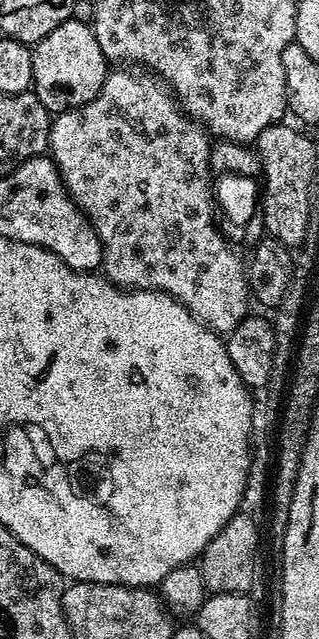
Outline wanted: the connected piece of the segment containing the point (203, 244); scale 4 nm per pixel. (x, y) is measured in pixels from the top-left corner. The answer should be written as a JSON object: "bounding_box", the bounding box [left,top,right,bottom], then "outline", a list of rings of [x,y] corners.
{"bounding_box":[48,66,248,334],"outline":[[[122,66],[119,67],[119,72],[114,72],[114,70],[107,71],[106,81],[104,86],[100,86],[100,94],[96,94],[96,98],[92,102],[88,102],[84,106],[79,108],[69,108],[67,112],[59,112],[53,117],[52,123],[50,125],[50,146],[48,149],[48,155],[51,160],[54,161],[55,166],[58,167],[58,172],[62,176],[62,184],[66,187],[66,191],[70,193],[70,197],[74,200],[74,205],[82,211],[83,214],[90,220],[90,224],[96,230],[96,234],[100,238],[102,243],[102,266],[101,271],[104,273],[107,280],[117,284],[119,288],[124,288],[127,290],[139,288],[147,288],[149,292],[167,292],[170,296],[173,296],[174,299],[181,302],[181,304],[189,310],[191,316],[195,316],[200,323],[206,325],[207,328],[213,330],[213,332],[219,334],[228,334],[234,329],[237,324],[248,315],[248,308],[246,308],[246,296],[248,300],[248,268],[244,263],[243,257],[242,260],[238,257],[238,252],[229,244],[228,241],[222,237],[222,232],[220,229],[214,225],[214,216],[216,217],[216,205],[214,202],[214,189],[212,187],[212,169],[210,166],[210,149],[212,147],[211,137],[208,135],[205,128],[198,123],[197,120],[193,120],[192,117],[186,115],[182,111],[182,107],[178,105],[178,101],[173,92],[158,79],[157,76],[145,71],[145,70],[131,70],[129,67]]]}

